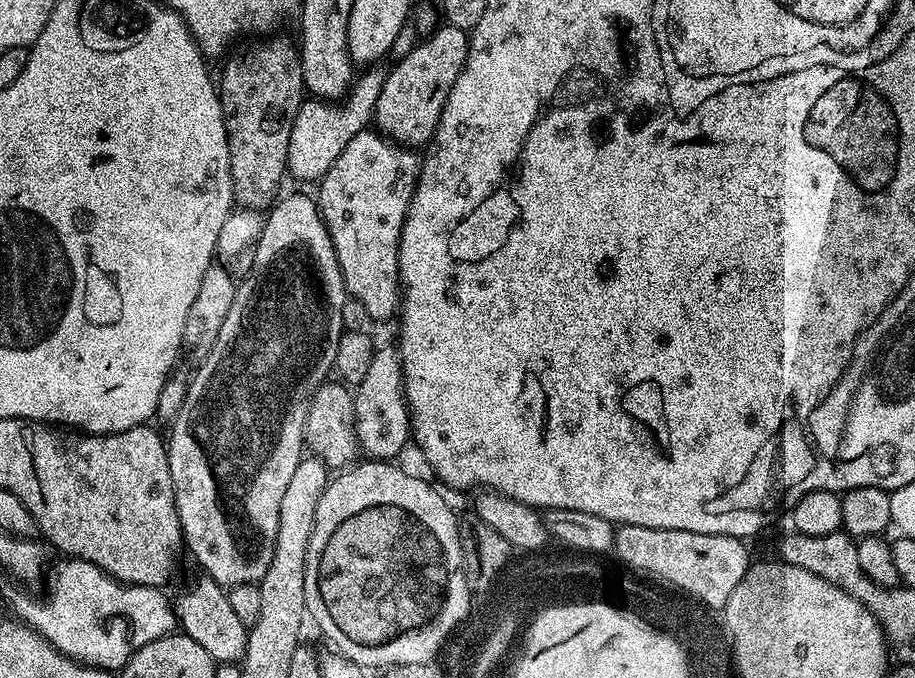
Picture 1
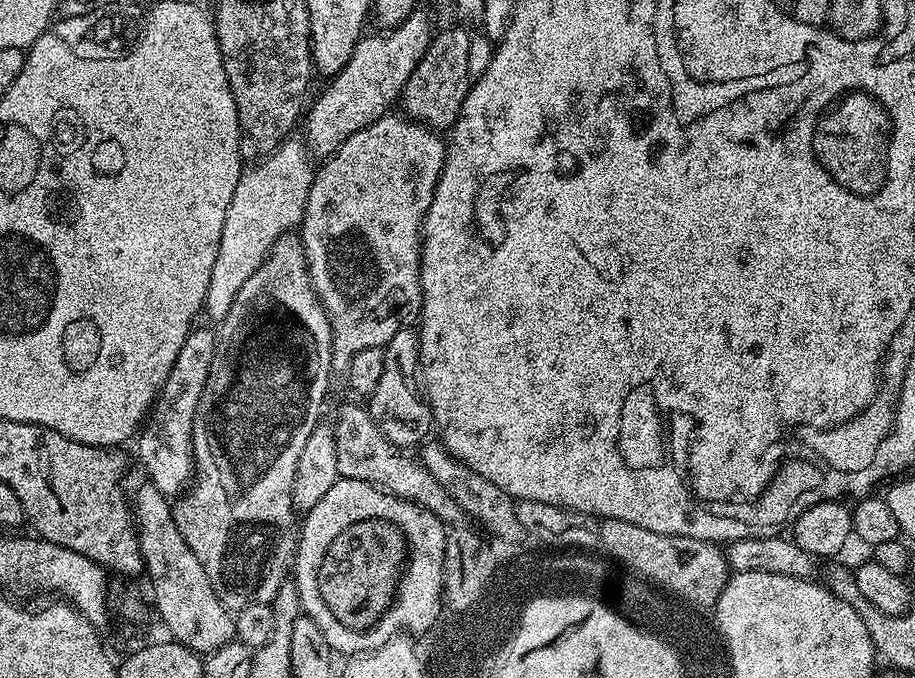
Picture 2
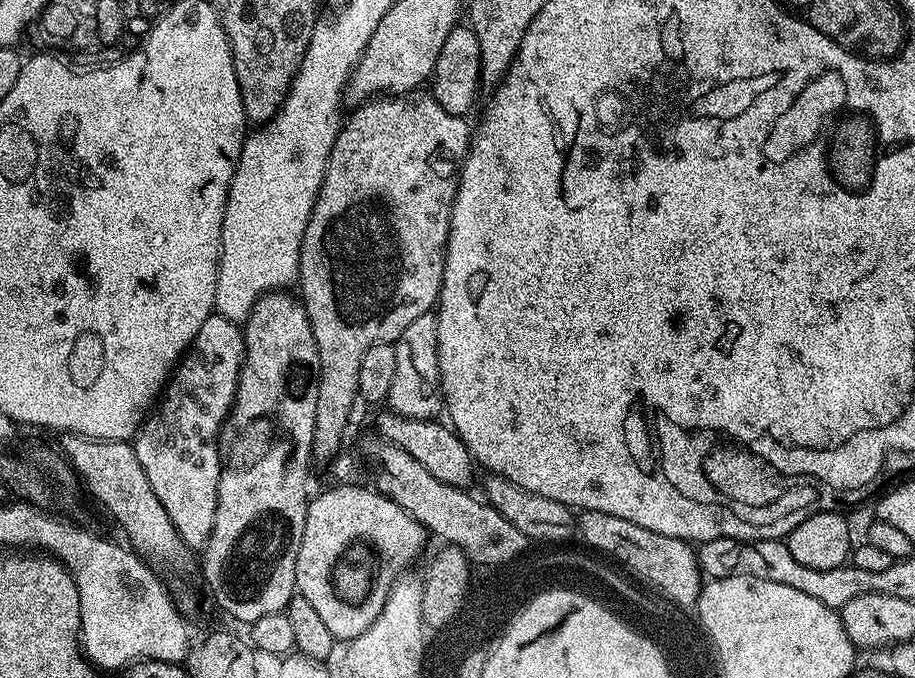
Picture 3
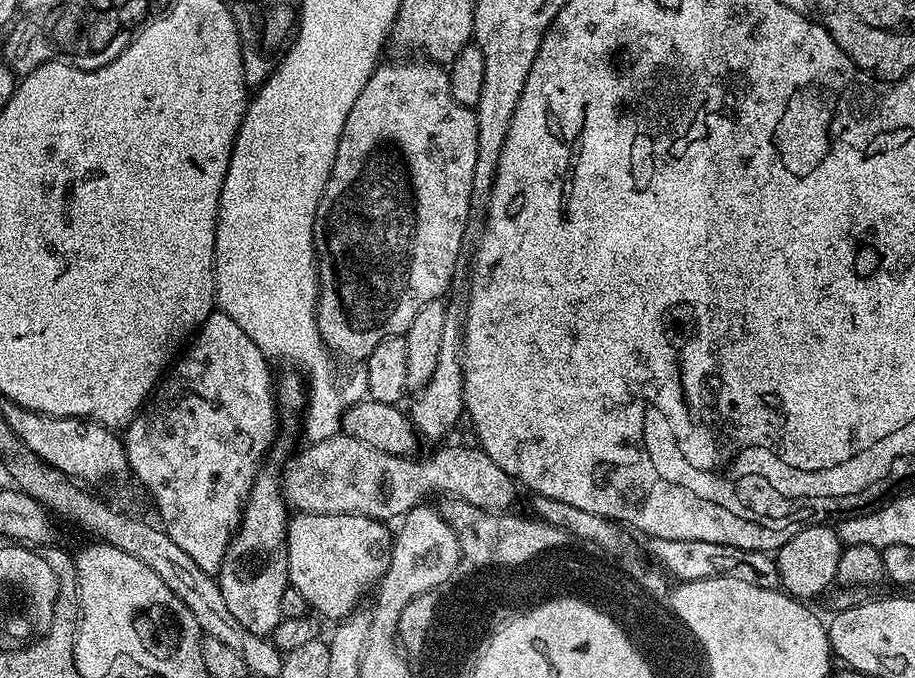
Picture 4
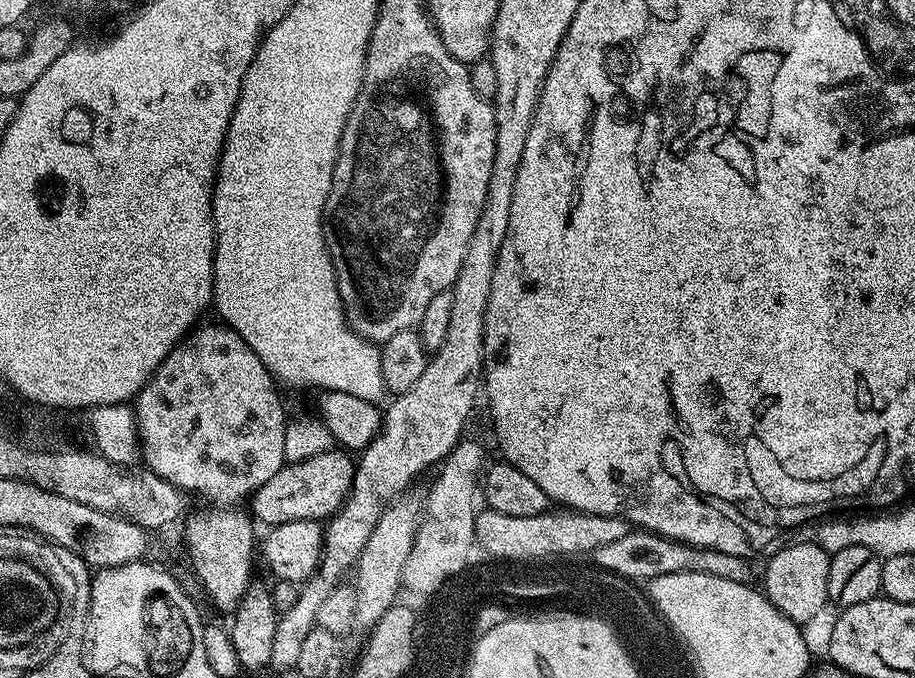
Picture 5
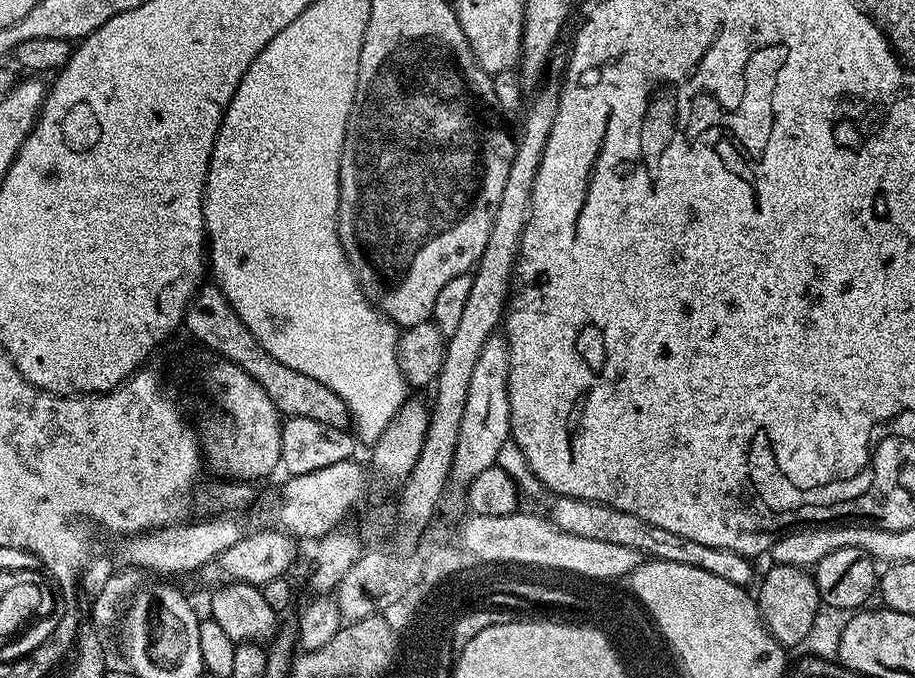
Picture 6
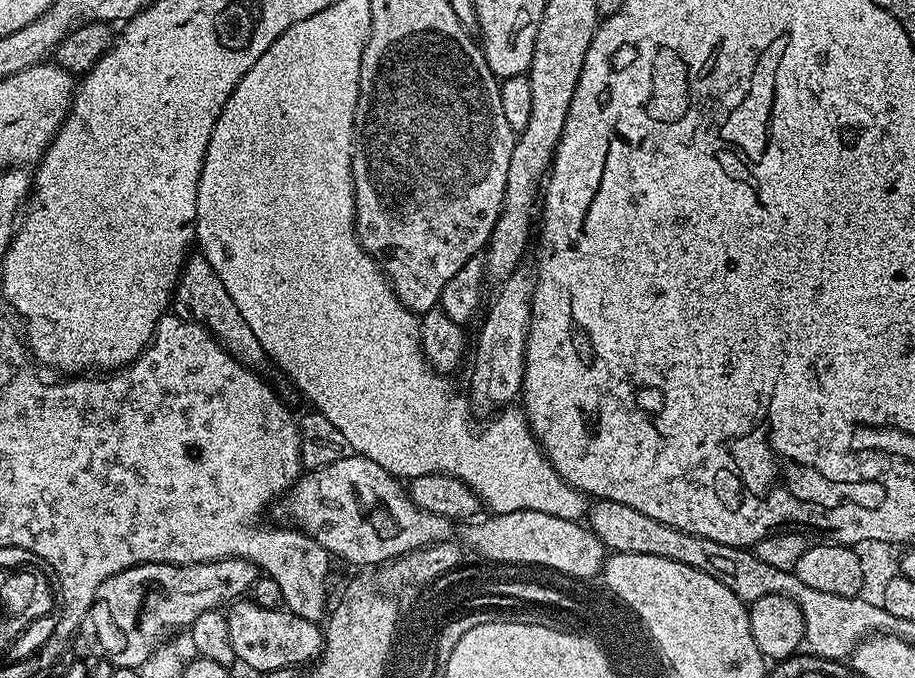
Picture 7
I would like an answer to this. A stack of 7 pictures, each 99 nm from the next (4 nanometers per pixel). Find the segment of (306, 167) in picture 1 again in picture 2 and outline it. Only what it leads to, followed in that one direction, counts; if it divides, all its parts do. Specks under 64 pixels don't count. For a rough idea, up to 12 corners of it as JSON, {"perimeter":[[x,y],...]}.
{"perimeter":[[415,10],[361,35],[307,105],[308,152],[327,158],[389,115],[433,32]]}

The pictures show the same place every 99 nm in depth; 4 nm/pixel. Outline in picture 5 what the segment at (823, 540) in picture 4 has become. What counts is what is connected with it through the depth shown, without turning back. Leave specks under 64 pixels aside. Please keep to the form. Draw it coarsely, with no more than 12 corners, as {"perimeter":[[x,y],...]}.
{"perimeter":[[785,543],[767,557],[762,591],[795,624],[829,603],[830,553]]}

